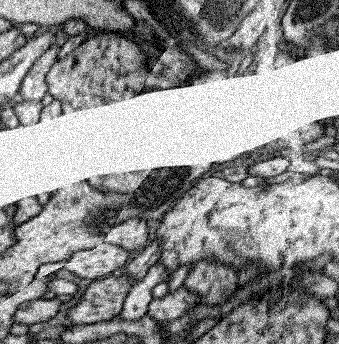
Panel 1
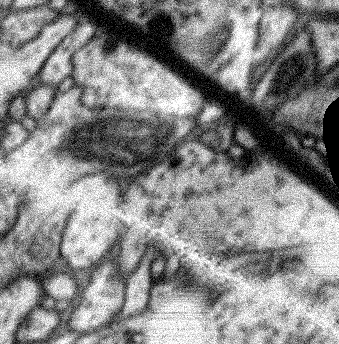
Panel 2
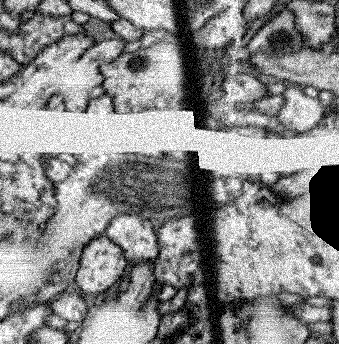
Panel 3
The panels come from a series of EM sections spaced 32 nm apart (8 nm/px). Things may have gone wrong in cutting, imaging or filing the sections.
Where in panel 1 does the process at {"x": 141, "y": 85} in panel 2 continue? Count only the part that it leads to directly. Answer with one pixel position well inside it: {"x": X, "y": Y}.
{"x": 98, "y": 78}

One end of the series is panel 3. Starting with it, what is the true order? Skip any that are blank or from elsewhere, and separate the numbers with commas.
3, 2, 1

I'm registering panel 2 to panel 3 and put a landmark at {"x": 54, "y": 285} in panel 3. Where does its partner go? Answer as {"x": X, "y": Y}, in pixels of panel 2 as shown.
{"x": 41, "y": 261}

